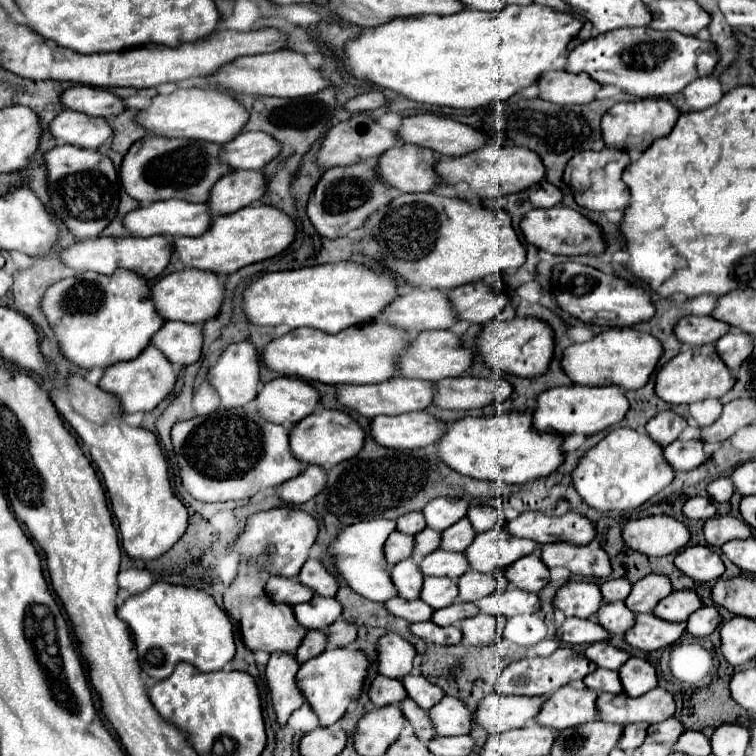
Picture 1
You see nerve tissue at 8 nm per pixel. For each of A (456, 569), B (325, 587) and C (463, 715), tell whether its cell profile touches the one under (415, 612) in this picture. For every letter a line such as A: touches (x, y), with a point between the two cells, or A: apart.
A: apart
B: apart
C: apart

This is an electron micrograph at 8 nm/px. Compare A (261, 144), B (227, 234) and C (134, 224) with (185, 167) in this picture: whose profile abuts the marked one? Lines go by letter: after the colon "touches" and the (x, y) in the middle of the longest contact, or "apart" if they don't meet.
A: touches (223, 161)
B: apart
C: touches (172, 197)

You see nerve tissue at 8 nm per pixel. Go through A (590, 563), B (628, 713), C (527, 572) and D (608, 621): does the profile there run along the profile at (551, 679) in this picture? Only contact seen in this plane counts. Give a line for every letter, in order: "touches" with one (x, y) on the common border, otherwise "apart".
A: apart
B: apart
C: apart
D: apart

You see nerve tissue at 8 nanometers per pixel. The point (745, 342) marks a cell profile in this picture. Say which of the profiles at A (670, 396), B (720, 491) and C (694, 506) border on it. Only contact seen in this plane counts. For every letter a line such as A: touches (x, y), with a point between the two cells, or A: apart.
A: touches (721, 359)
B: apart
C: apart

